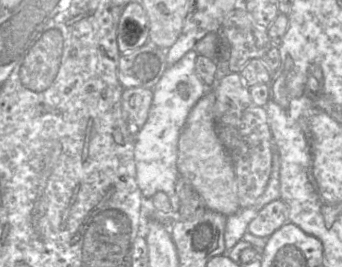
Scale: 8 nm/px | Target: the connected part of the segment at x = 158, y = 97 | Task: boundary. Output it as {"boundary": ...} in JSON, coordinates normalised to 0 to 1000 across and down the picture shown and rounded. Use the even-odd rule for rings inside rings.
{"boundary":[[[567,184],[556,187],[520,232],[488,251],[459,315],[444,333],[447,363],[430,449],[401,506],[392,509],[392,599],[401,693],[412,712],[418,738],[430,745],[442,745],[442,738],[462,715],[482,719],[500,760],[500,794],[512,801],[512,820],[518,820],[515,798],[523,787],[529,760],[512,715],[515,678],[523,663],[523,640],[518,629],[523,513],[558,408],[608,337],[608,326],[588,303],[573,273],[570,232],[576,210],[579,199]],[[523,311],[547,315],[547,363],[532,363],[523,352],[518,337]]]}

